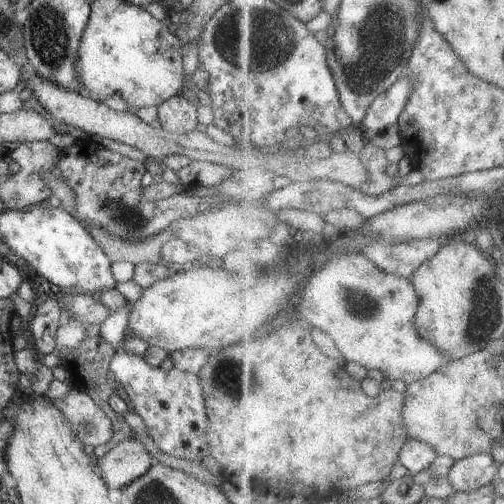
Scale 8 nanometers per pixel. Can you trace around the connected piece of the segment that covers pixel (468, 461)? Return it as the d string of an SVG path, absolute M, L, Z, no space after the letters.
M480 453L458 460L448 478L458 491L469 493L499 479L500 466L498 466L491 453Z

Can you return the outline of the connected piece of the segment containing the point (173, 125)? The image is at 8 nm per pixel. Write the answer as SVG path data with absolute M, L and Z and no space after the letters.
M176 94L159 104L157 115L161 127L169 133L189 133L198 124L197 106L182 95Z

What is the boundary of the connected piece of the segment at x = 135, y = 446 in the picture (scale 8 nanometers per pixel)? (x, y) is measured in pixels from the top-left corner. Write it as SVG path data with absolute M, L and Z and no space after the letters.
M136 435L119 442L95 461L98 474L110 487L122 488L149 471L151 455Z

